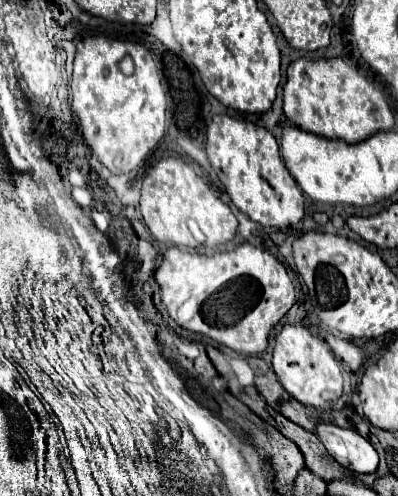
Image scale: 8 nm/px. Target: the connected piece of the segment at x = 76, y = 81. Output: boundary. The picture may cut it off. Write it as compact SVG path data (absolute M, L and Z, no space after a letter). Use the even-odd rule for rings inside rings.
M102 35L88 36L80 40L74 58L74 74L72 74L72 110L78 116L84 142L112 174L128 174L130 170L134 170L144 160L144 156L158 146L158 142L164 138L166 132L164 126L166 96L150 50L144 48L142 44L120 42ZM126 54L130 54L136 64L136 72L132 76L124 76L118 70L118 62Z

